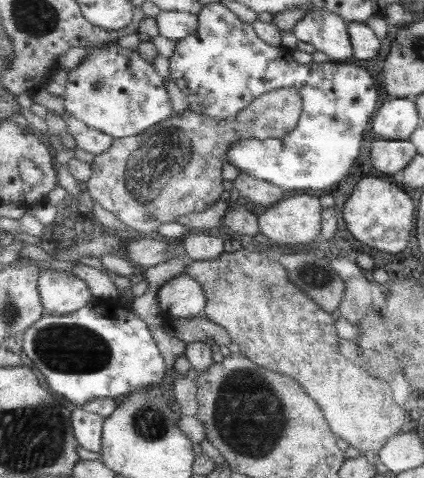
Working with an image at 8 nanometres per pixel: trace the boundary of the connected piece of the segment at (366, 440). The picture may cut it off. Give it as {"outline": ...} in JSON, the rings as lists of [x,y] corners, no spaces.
{"outline":[[[242,248],[234,252],[224,252],[209,261],[193,261],[188,272],[192,278],[202,283],[206,291],[208,304],[205,316],[213,323],[223,326],[250,360],[300,382],[322,407],[331,430],[349,446],[362,455],[374,458],[391,437],[401,433],[402,426],[406,424],[406,410],[396,404],[390,384],[382,378],[374,377],[366,368],[350,362],[340,352],[337,320],[290,280],[288,269],[280,261],[270,257],[270,254],[268,256],[268,252],[250,252]]]}

